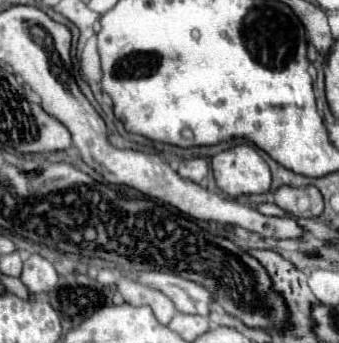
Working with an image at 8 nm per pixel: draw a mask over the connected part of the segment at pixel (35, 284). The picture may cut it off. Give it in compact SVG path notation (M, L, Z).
M32 254L24 262L24 270L22 270L20 280L26 284L26 288L32 294L48 294L48 292L56 290L58 274L46 258L42 258L40 254Z

